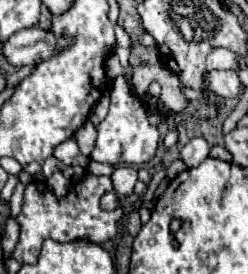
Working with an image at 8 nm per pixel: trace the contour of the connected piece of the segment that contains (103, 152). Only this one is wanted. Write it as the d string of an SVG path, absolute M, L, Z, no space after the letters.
M118 76L114 80L114 88L110 94L110 110L108 116L96 126L98 140L90 154L90 160L100 164L144 164L154 158L160 142L158 126L154 126L148 118L148 108L144 102L134 94L132 86L128 84L126 76Z

